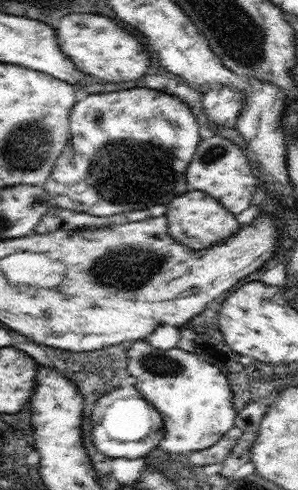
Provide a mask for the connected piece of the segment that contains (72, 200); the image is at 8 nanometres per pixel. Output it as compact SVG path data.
M151 88L91 94L77 102L69 116L71 138L42 185L52 204L93 216L113 216L167 204L183 194L185 170L202 141L191 111L177 96Z

